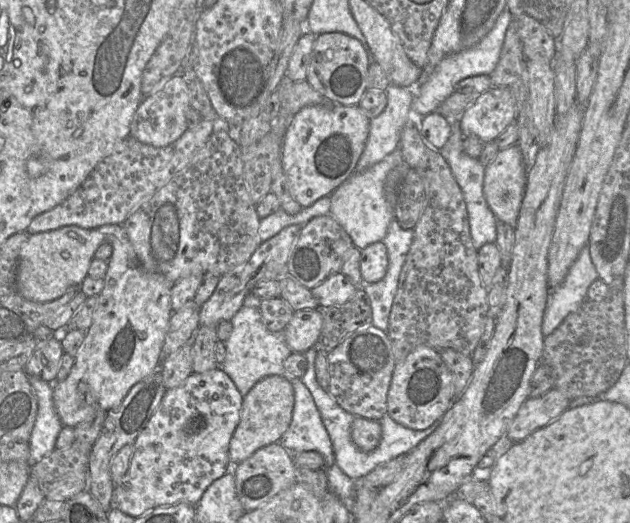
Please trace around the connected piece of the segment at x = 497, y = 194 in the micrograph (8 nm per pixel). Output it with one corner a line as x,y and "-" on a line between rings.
517,144
499,150
495,159
485,167
483,193
497,220
515,227
527,184
527,169

